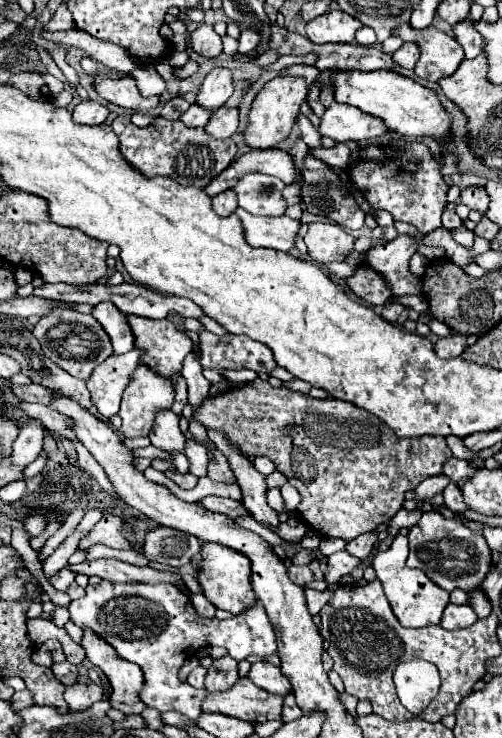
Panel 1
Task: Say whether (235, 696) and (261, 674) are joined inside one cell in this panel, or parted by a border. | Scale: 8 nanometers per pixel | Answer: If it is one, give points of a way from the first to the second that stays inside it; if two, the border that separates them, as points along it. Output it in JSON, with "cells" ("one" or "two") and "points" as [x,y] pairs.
{"cells":"two","points":[[248,677],[253,681],[253,684],[260,686],[263,690],[266,690],[271,694],[278,694],[279,696],[284,697]]}

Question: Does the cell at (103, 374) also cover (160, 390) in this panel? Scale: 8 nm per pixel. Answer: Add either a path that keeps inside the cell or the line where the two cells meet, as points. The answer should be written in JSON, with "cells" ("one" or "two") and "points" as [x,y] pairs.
{"cells":"two","points":[[118,414],[125,388],[129,385],[132,375],[134,374],[134,371],[142,363]]}

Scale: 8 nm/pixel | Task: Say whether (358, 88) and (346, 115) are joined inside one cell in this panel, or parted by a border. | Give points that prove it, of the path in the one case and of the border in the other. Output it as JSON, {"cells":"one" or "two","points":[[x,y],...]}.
{"cells":"two","points":[[335,102],[355,106],[362,113],[369,114],[370,117],[379,118],[388,129]]}

